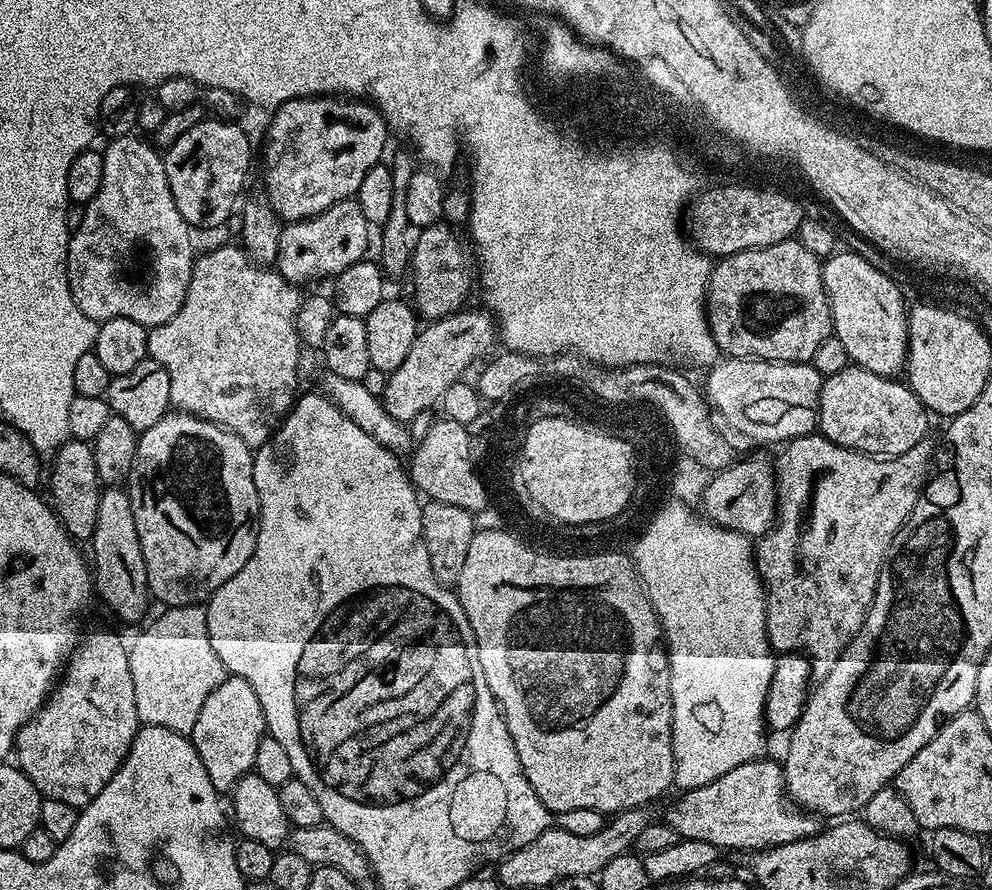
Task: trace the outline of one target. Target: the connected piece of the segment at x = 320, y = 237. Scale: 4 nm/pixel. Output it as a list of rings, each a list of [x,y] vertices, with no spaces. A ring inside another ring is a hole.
[[[355,198],[338,202],[317,216],[285,223],[278,238],[275,271],[297,286],[305,286],[311,280],[327,281],[369,255],[368,232],[366,214],[362,214],[362,206]]]

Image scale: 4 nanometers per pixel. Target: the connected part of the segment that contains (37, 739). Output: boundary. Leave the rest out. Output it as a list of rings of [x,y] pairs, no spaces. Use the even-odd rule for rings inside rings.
[[[88,632],[85,636],[83,633],[82,639],[72,648],[66,660],[66,667],[63,669],[58,683],[48,693],[48,699],[45,700],[44,705],[36,711],[35,716],[31,720],[26,721],[18,730],[14,745],[15,763],[26,774],[26,778],[30,778],[30,782],[34,782],[34,786],[40,792],[41,797],[49,800],[57,800],[58,802],[66,802],[70,806],[74,806],[77,810],[82,809],[94,798],[98,798],[102,786],[106,786],[106,782],[110,782],[112,775],[123,766],[126,754],[132,745],[132,739],[136,737],[136,729],[141,727],[138,710],[134,706],[134,678],[130,678],[128,653],[129,649],[126,647],[126,644],[123,644],[112,632]]]

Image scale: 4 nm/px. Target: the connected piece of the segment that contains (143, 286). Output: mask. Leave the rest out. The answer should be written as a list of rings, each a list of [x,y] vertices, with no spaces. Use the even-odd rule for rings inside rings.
[[[139,135],[118,136],[107,141],[108,145],[102,148],[104,153],[104,173],[102,174],[102,186],[96,197],[89,204],[83,205],[84,217],[80,225],[75,225],[68,241],[68,281],[70,282],[70,294],[74,294],[74,302],[86,318],[103,322],[114,318],[130,318],[130,322],[138,322],[146,329],[158,326],[162,322],[170,322],[178,314],[182,302],[188,293],[190,278],[192,277],[192,265],[194,263],[194,251],[192,252],[193,229],[178,214],[178,206],[174,206],[174,194],[170,194],[170,182],[166,178],[163,155],[151,143],[148,144]]]

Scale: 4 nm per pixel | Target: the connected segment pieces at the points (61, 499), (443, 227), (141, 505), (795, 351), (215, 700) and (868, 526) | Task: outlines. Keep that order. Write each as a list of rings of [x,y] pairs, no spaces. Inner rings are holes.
[[[87,440],[64,441],[51,457],[52,473],[47,473],[48,492],[51,507],[60,518],[60,524],[67,530],[73,541],[91,541],[94,534],[94,526],[98,522],[98,498],[102,491],[102,481],[94,466],[94,454],[92,445]]]
[[[437,222],[419,229],[411,245],[412,297],[410,300],[415,311],[428,322],[441,320],[461,311],[465,307],[464,299],[467,298],[468,291],[474,288],[474,260],[470,252],[468,257],[468,252],[456,232],[459,231],[453,225]]]
[[[179,410],[169,411],[168,415],[154,422],[154,426],[139,433],[134,466],[126,481],[126,491],[134,510],[134,526],[138,526],[138,542],[142,550],[142,558],[146,562],[148,591],[155,599],[157,596],[161,600],[161,605],[170,608],[185,608],[187,604],[199,605],[207,601],[212,593],[221,588],[230,578],[234,578],[234,574],[238,574],[238,570],[242,570],[246,562],[250,562],[250,554],[254,554],[256,545],[256,530],[260,523],[260,499],[258,490],[254,486],[253,455],[253,449],[248,448],[246,442],[242,442],[242,438],[238,438],[233,432],[227,432],[225,428],[218,427],[214,422]]]
[[[799,239],[783,240],[774,246],[765,248],[751,248],[733,256],[725,256],[715,261],[712,277],[708,280],[706,293],[706,311],[708,313],[708,329],[717,349],[728,358],[751,358],[754,360],[779,360],[782,364],[807,364],[814,358],[814,350],[826,342],[826,338],[833,335],[832,331],[832,304],[828,301],[828,291],[824,288],[824,269],[821,257],[810,254],[806,246],[800,244]]]
[[[228,674],[217,688],[210,690],[210,698],[206,698],[198,713],[190,739],[194,750],[198,750],[198,758],[202,758],[202,766],[206,766],[206,774],[210,774],[210,782],[217,792],[228,794],[247,772],[252,771],[254,753],[264,735],[264,715],[254,686],[250,686],[246,678]]]
[[[823,434],[787,441],[780,464],[778,460],[778,515],[770,531],[759,537],[754,559],[764,581],[768,643],[780,654],[804,653],[812,663],[813,677],[823,678],[834,670],[834,662],[864,624],[886,554],[929,479],[930,444],[914,446],[901,456],[881,458],[838,446]]]

